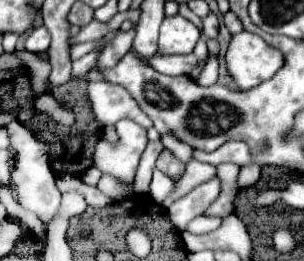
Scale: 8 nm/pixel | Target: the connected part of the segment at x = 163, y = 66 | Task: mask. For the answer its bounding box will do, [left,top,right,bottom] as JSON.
[147,40,209,76]

